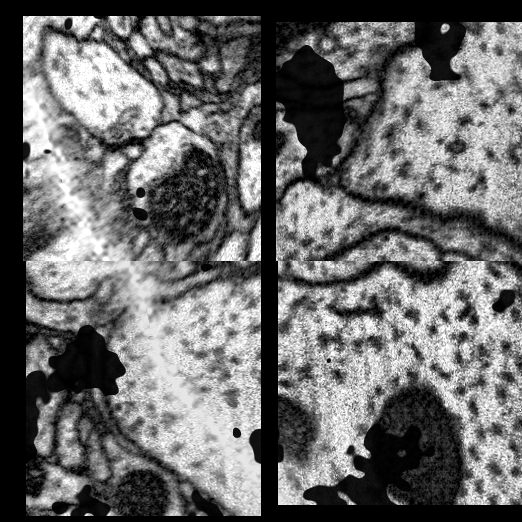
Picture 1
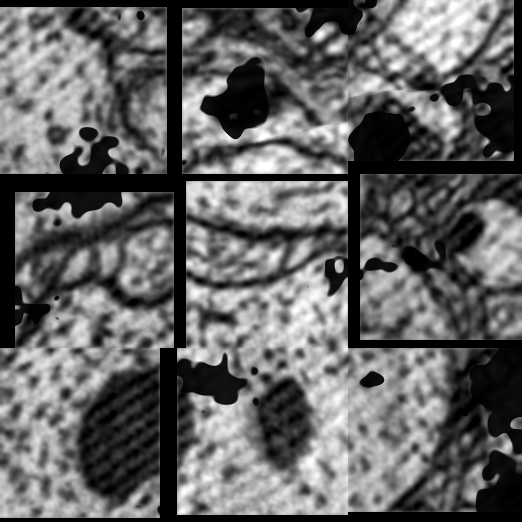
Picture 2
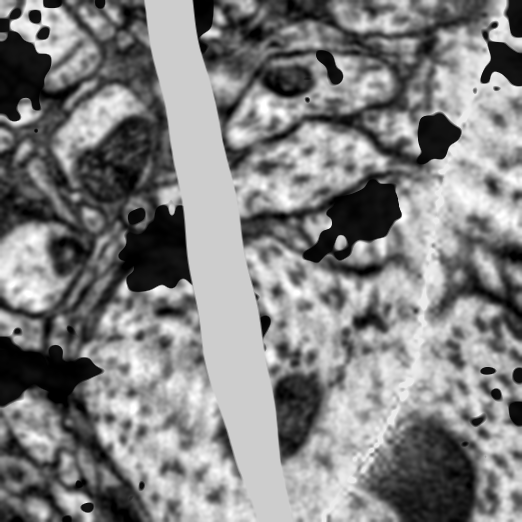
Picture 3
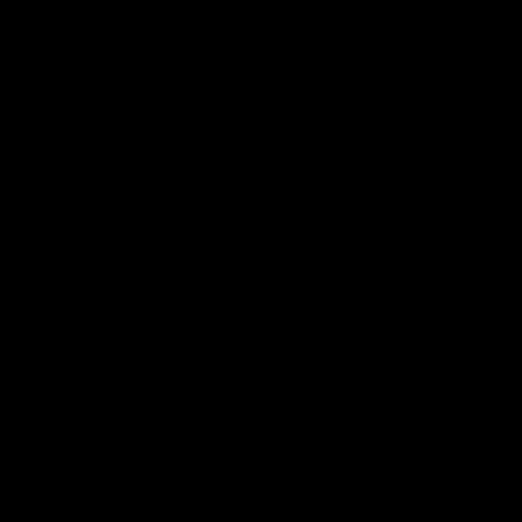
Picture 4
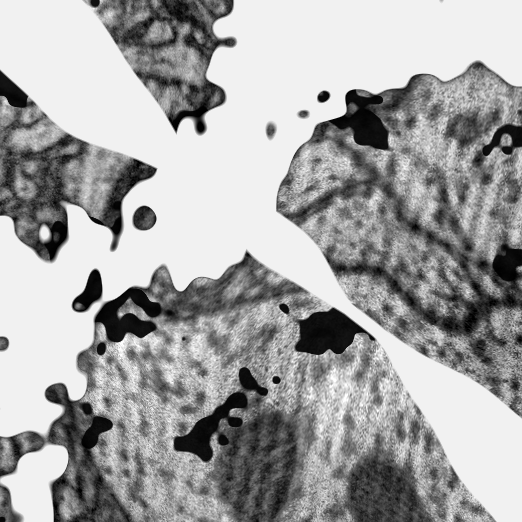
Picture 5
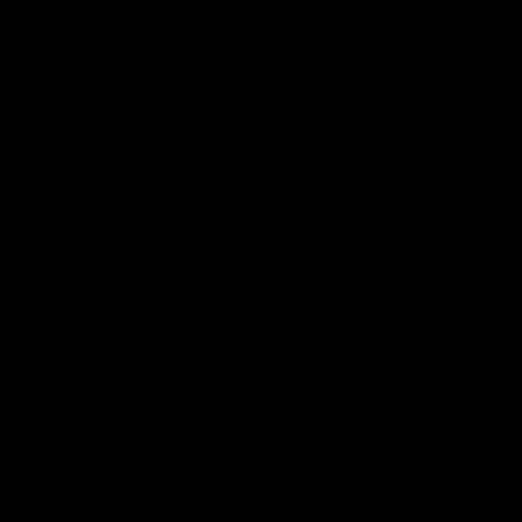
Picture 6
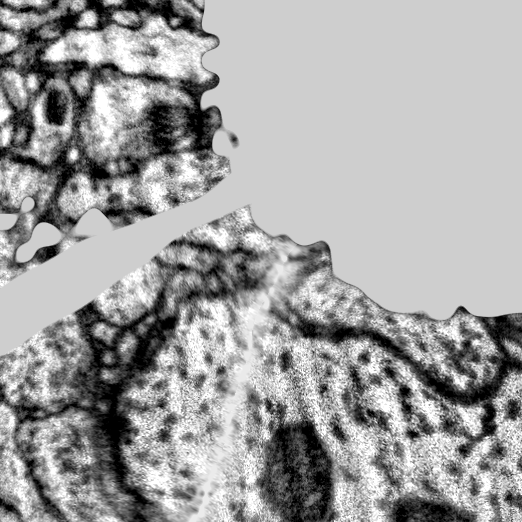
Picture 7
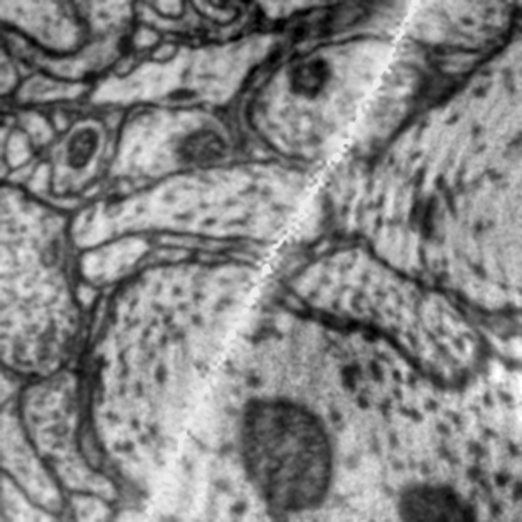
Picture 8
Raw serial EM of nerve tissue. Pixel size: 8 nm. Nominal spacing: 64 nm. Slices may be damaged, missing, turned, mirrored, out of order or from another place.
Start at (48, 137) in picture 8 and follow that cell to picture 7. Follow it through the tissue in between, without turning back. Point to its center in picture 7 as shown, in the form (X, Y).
(13, 81)

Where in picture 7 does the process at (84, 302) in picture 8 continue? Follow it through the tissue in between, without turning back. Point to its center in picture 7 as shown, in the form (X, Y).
(105, 333)

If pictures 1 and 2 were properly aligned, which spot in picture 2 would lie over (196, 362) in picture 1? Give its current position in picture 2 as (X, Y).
(366, 326)

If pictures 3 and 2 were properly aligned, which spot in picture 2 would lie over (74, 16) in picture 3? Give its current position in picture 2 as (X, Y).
(405, 6)

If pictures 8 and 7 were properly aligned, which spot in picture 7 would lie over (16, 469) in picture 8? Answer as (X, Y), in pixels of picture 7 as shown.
(21, 509)

